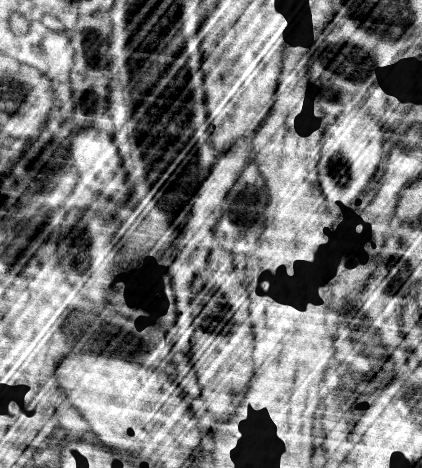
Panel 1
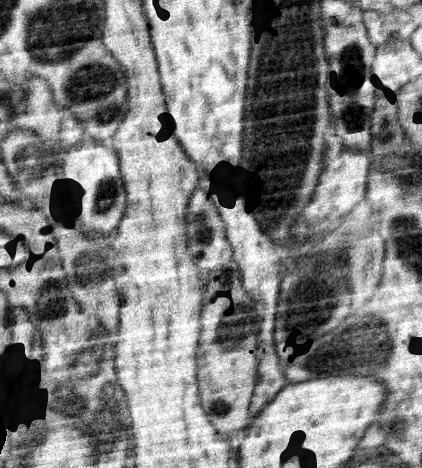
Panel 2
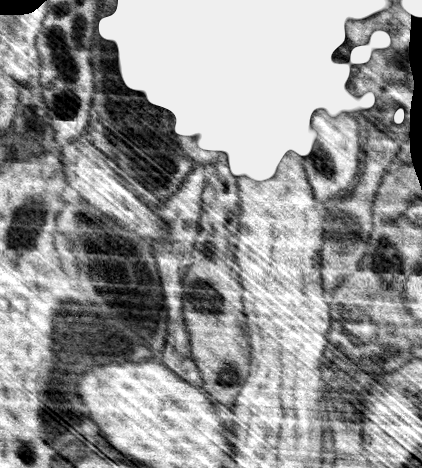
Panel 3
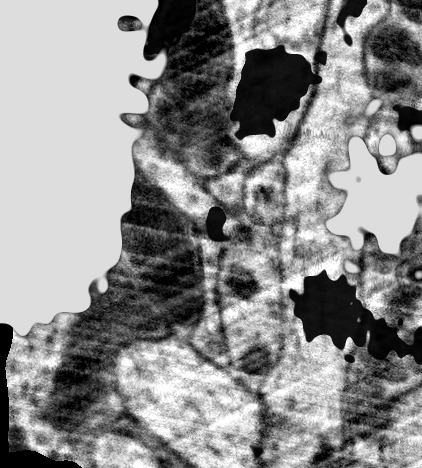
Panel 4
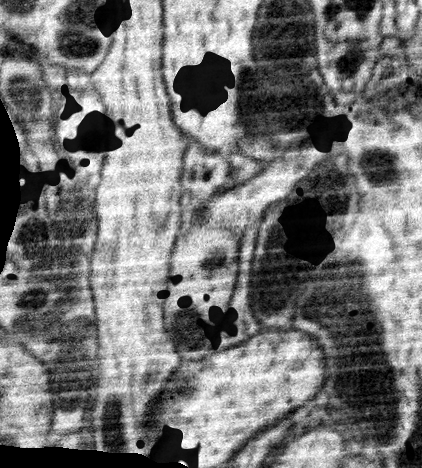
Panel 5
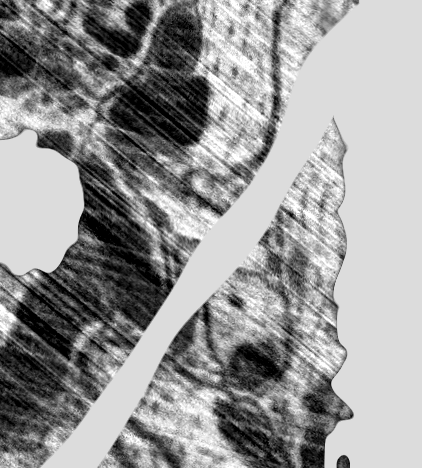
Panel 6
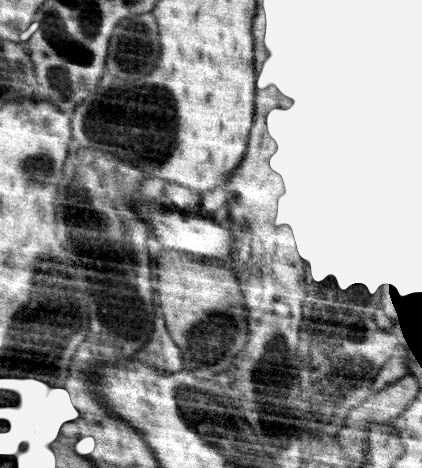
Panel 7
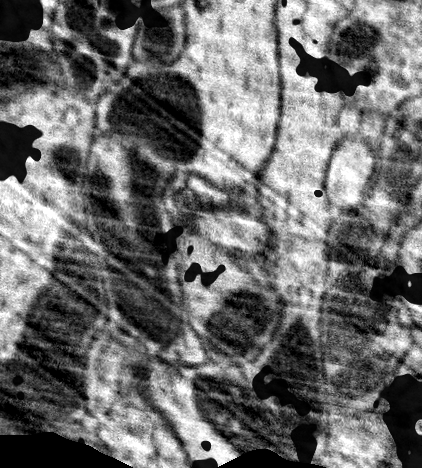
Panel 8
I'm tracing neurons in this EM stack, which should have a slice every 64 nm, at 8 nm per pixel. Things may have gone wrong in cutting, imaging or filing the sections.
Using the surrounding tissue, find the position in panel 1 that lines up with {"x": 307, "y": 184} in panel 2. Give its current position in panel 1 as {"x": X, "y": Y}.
{"x": 139, "y": 167}

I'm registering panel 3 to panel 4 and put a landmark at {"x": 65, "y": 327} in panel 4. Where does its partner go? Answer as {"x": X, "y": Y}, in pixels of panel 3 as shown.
{"x": 36, "y": 365}

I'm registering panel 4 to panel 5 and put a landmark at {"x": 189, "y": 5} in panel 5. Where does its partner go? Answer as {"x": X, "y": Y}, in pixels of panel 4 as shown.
{"x": 294, "y": 30}

